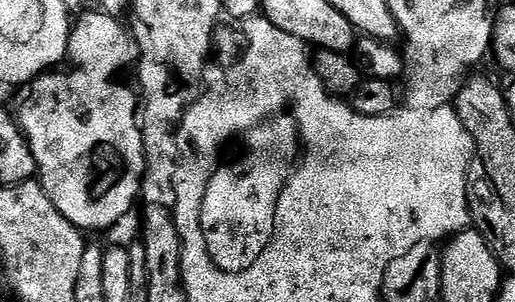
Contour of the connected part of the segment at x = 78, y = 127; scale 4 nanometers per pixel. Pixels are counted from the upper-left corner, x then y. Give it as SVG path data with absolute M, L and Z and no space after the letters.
M71 67L65 68L64 73L61 71L49 71L43 76L38 77L35 81L27 86L28 98L20 105L18 120L20 129L24 132L24 137L28 141L30 151L36 160L38 170L38 180L46 195L50 195L50 203L70 219L70 223L81 231L88 229L108 229L111 225L116 225L132 209L132 204L137 204L140 197L140 182L144 179L144 131L141 122L138 120L138 97L134 95L124 85L119 85L119 80L112 80L96 77L96 74L75 73Z

